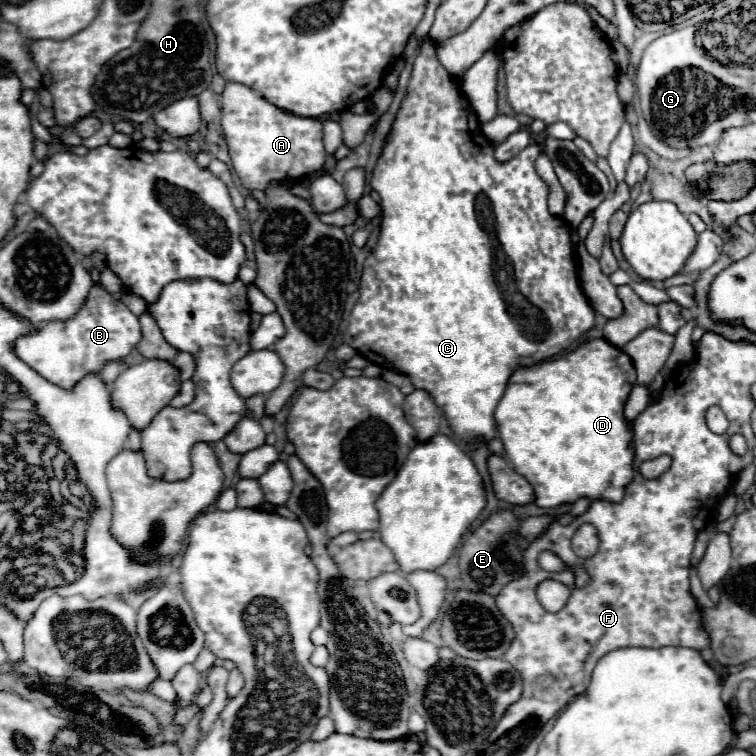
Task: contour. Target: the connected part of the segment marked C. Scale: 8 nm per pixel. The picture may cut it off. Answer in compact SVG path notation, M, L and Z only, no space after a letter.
M430 38L422 42L422 52L414 62L412 78L408 84L408 96L404 98L400 112L396 116L392 134L388 136L388 142L382 150L382 156L372 172L370 186L380 194L382 204L382 232L378 238L376 248L364 262L364 274L360 282L360 298L350 314L350 324L344 332L344 342L352 346L358 354L362 354L368 362L378 364L386 370L396 370L400 374L406 374L414 388L424 388L436 398L436 406L444 410L444 416L460 440L492 440L496 436L496 420L494 410L508 386L510 376L520 366L534 366L544 362L546 358L552 358L566 350L574 340L578 340L584 332L588 332L594 326L594 308L590 306L588 298L582 292L578 270L576 270L576 256L574 256L574 244L572 244L572 230L568 222L560 216L552 216L548 212L546 196L548 186L546 182L536 174L534 162L540 154L540 146L536 142L528 144L516 158L510 162L496 162L492 156L492 144L486 142L486 138L480 134L480 124L476 114L470 110L458 82L444 70L444 66L436 58L436 50Z

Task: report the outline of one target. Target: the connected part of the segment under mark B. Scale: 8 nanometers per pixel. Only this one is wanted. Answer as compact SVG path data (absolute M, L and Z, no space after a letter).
M92 286L84 308L72 320L56 320L40 326L32 336L16 340L14 350L46 380L52 380L60 388L72 388L88 372L100 372L104 362L126 358L136 348L136 342L140 342L138 318L102 286Z

